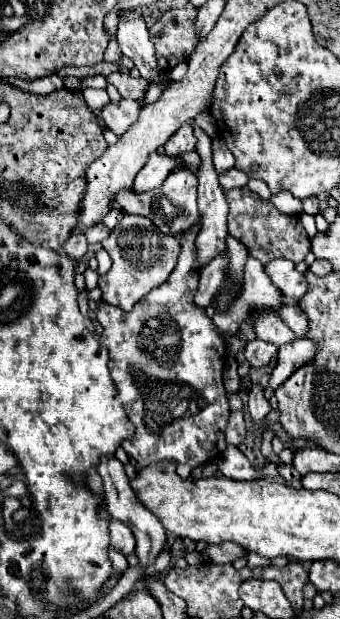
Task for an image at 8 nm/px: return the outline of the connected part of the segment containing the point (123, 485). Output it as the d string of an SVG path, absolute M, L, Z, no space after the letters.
M115 456L101 460L101 466L99 466L97 470L99 470L101 478L103 478L103 488L105 488L105 498L107 498L109 514L111 514L115 520L121 520L123 524L127 524L127 526L133 530L133 534L135 534L135 538L137 538L135 554L137 554L137 558L139 558L139 566L141 566L141 568L151 566L151 564L157 560L157 556L159 556L159 552L163 550L163 546L167 544L167 534L165 534L163 524L161 524L159 518L157 518L153 512L149 512L149 510L141 504L141 500L135 496L133 488L129 486L129 478L127 478L127 474L125 474L125 470L123 470L123 464L121 464Z

